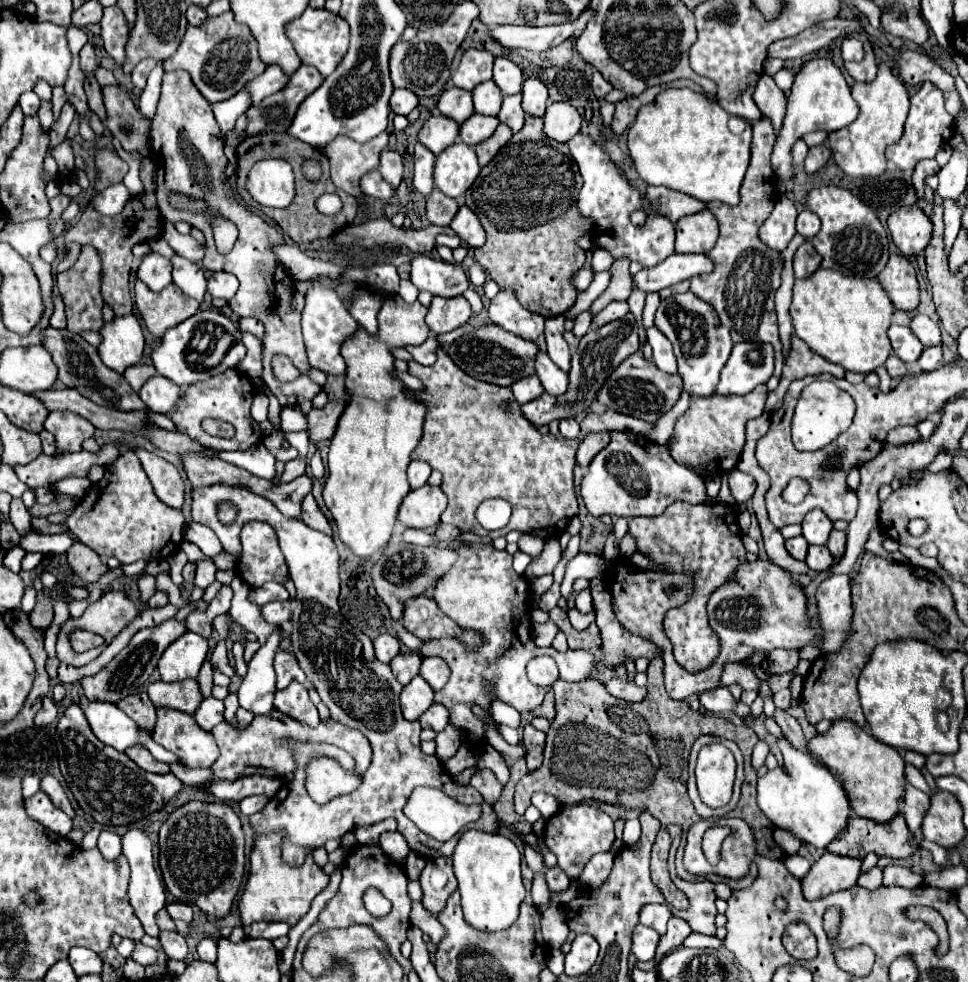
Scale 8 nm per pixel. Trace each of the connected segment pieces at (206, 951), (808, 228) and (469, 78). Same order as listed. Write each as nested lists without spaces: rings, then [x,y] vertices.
[[[202,939],[202,941],[198,943],[198,947],[196,947],[196,953],[198,953],[198,957],[200,957],[202,961],[214,963],[214,961],[216,961],[216,941],[212,941],[212,939]]]
[[[802,209],[798,213],[798,219],[796,219],[796,231],[800,235],[804,235],[806,239],[812,239],[820,231],[820,219],[812,211]]]
[[[466,49],[452,73],[452,83],[460,89],[472,91],[482,81],[492,79],[494,55],[486,49]]]

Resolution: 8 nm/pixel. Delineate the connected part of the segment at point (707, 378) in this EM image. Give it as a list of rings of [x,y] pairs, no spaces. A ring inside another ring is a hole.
[[[676,293],[668,299],[662,299],[656,311],[656,327],[670,339],[674,345],[674,355],[678,359],[678,373],[684,381],[684,389],[692,395],[712,395],[718,383],[718,375],[732,351],[732,339],[728,327],[720,325],[714,309],[700,297],[688,293]]]

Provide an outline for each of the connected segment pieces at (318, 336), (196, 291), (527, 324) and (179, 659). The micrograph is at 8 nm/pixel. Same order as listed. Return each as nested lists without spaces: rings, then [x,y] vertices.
[[[314,283],[314,287],[306,293],[306,307],[302,311],[302,333],[304,333],[304,345],[306,345],[310,365],[328,375],[344,375],[346,363],[340,355],[340,345],[348,335],[356,331],[356,325],[358,323],[348,313],[338,293],[332,289],[318,287]]]
[[[180,255],[172,257],[172,279],[190,297],[202,301],[206,291],[206,277],[198,263],[192,263]]]
[[[498,291],[498,295],[490,301],[488,315],[498,327],[528,341],[536,341],[544,333],[544,317],[526,311],[512,291]]]
[[[184,633],[160,657],[158,671],[162,681],[184,681],[196,677],[208,653],[208,641],[198,633]]]

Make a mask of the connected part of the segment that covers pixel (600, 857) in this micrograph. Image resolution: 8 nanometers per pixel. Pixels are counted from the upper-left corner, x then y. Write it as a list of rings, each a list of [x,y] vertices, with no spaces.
[[[598,853],[598,855],[594,855],[590,859],[590,863],[584,867],[579,882],[591,889],[600,887],[610,875],[612,861],[614,861],[614,853]]]

